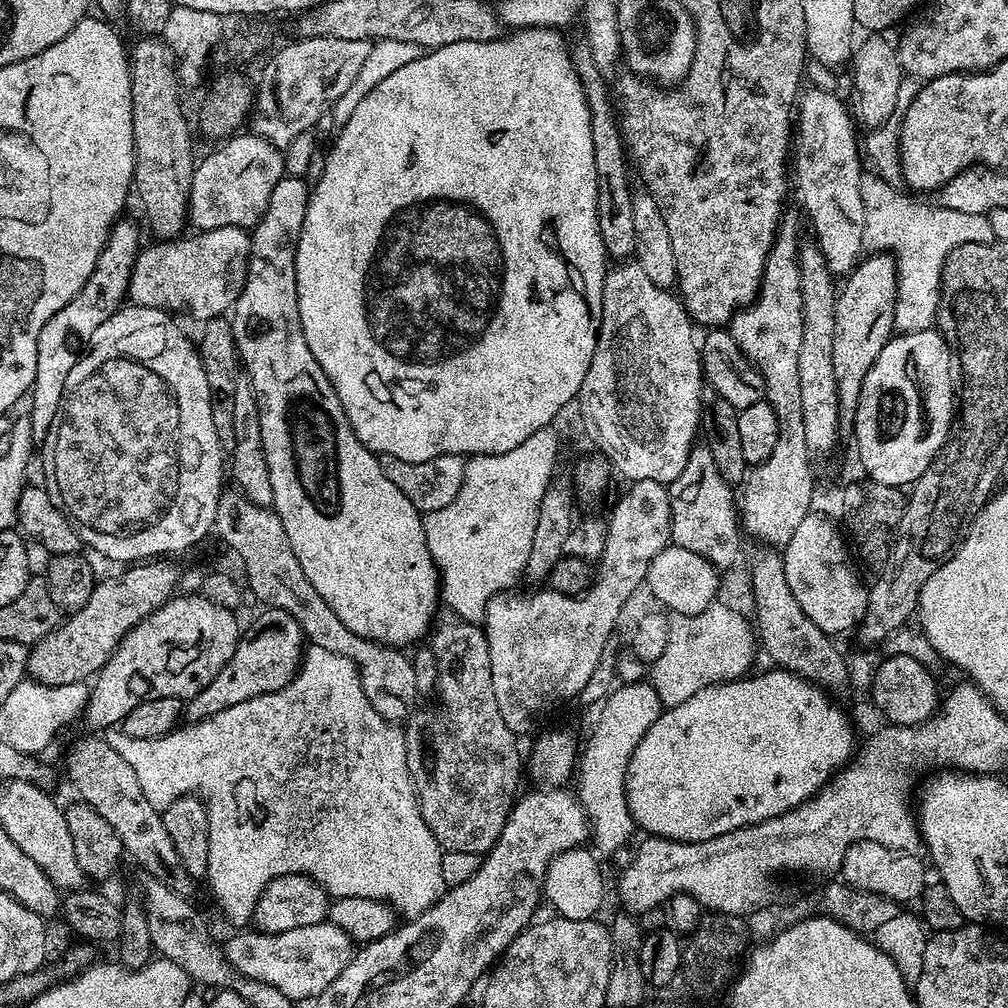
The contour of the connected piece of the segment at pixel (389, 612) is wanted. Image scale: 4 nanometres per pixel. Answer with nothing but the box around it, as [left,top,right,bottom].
[230,174,442,649]

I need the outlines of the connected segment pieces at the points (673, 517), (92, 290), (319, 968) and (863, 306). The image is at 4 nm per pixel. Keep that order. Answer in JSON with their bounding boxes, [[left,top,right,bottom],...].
[[667,446,742,570],[27,218,140,442],[223,922,354,1002],[833,252,896,422]]

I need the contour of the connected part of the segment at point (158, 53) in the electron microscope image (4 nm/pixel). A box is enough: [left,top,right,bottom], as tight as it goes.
[130,38,197,241]

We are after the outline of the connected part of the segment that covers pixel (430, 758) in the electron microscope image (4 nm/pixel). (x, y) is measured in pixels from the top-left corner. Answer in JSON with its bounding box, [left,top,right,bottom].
[402,618,522,854]

